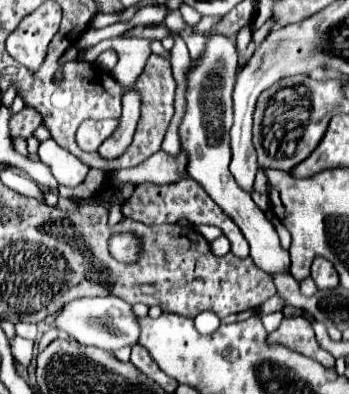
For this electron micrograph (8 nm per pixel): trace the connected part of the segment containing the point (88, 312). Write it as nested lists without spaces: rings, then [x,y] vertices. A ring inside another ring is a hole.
[[[117,296],[105,298],[79,298],[67,302],[59,316],[55,318],[55,326],[67,336],[69,340],[79,342],[81,346],[97,346],[109,352],[115,352],[123,346],[135,346],[139,342],[139,324],[137,316],[131,310],[131,304]]]

